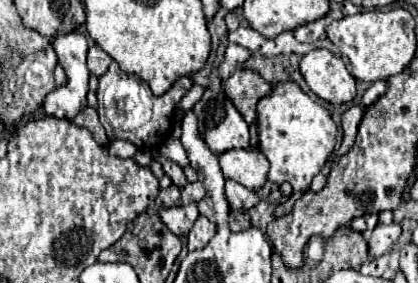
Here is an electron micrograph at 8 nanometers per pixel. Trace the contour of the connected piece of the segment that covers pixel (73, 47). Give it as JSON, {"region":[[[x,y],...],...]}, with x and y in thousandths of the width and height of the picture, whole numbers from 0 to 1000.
{"region":[[[165,113],[136,127],[127,148],[141,226],[160,261],[160,297],[141,304],[108,346],[108,403],[132,417],[175,424],[189,396],[208,382],[213,325],[213,240],[203,226],[208,141],[194,113]]]}

